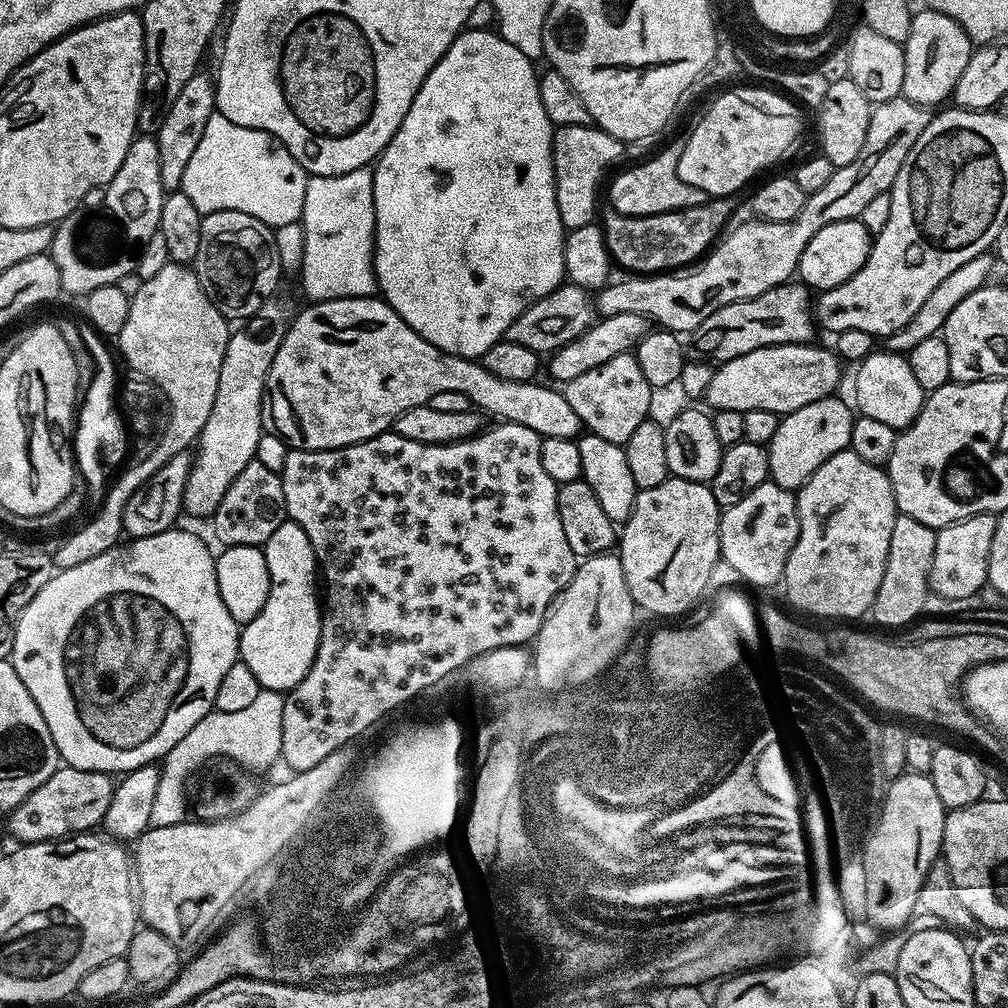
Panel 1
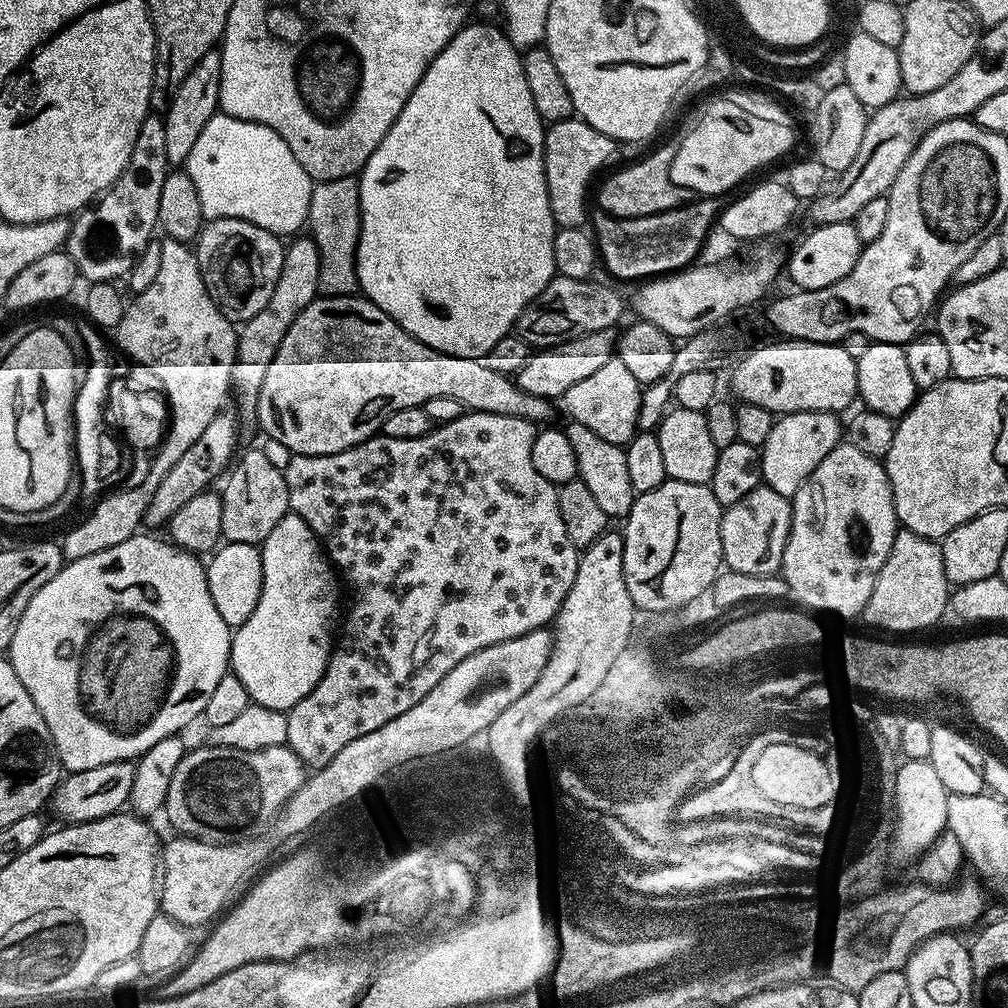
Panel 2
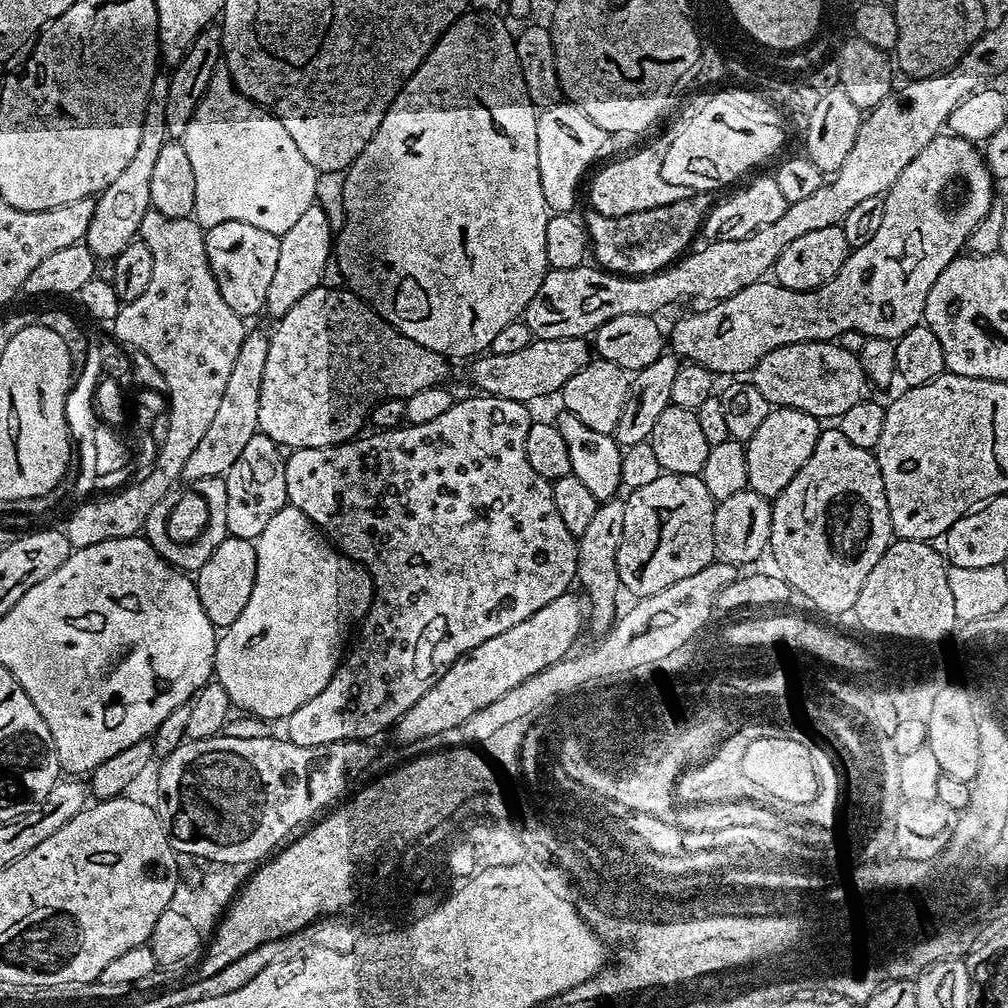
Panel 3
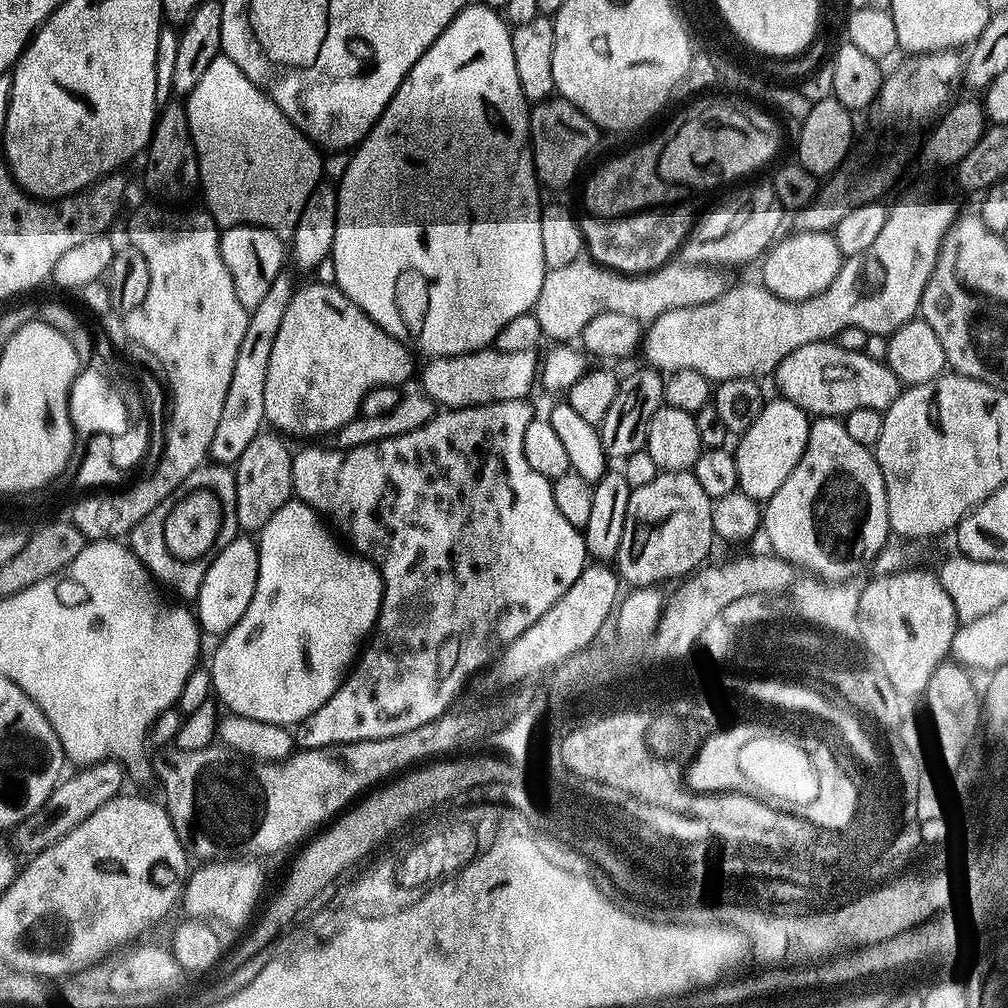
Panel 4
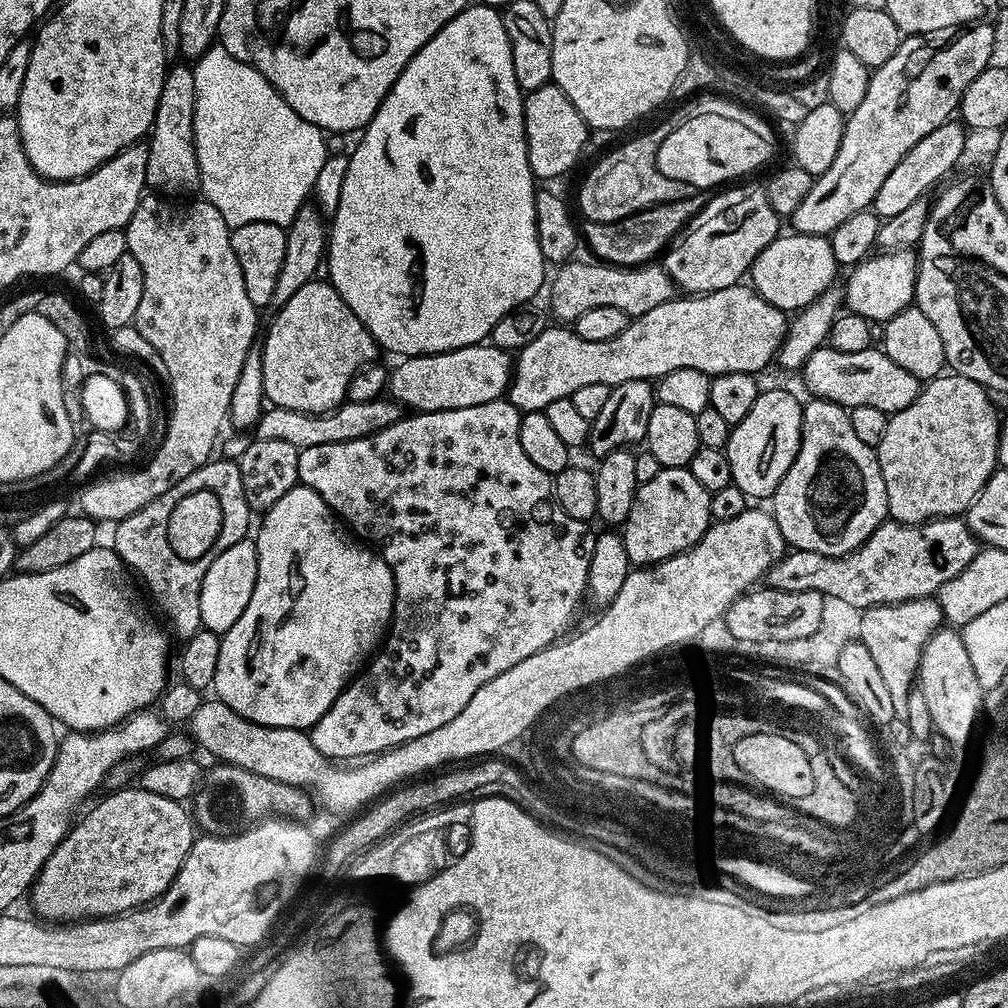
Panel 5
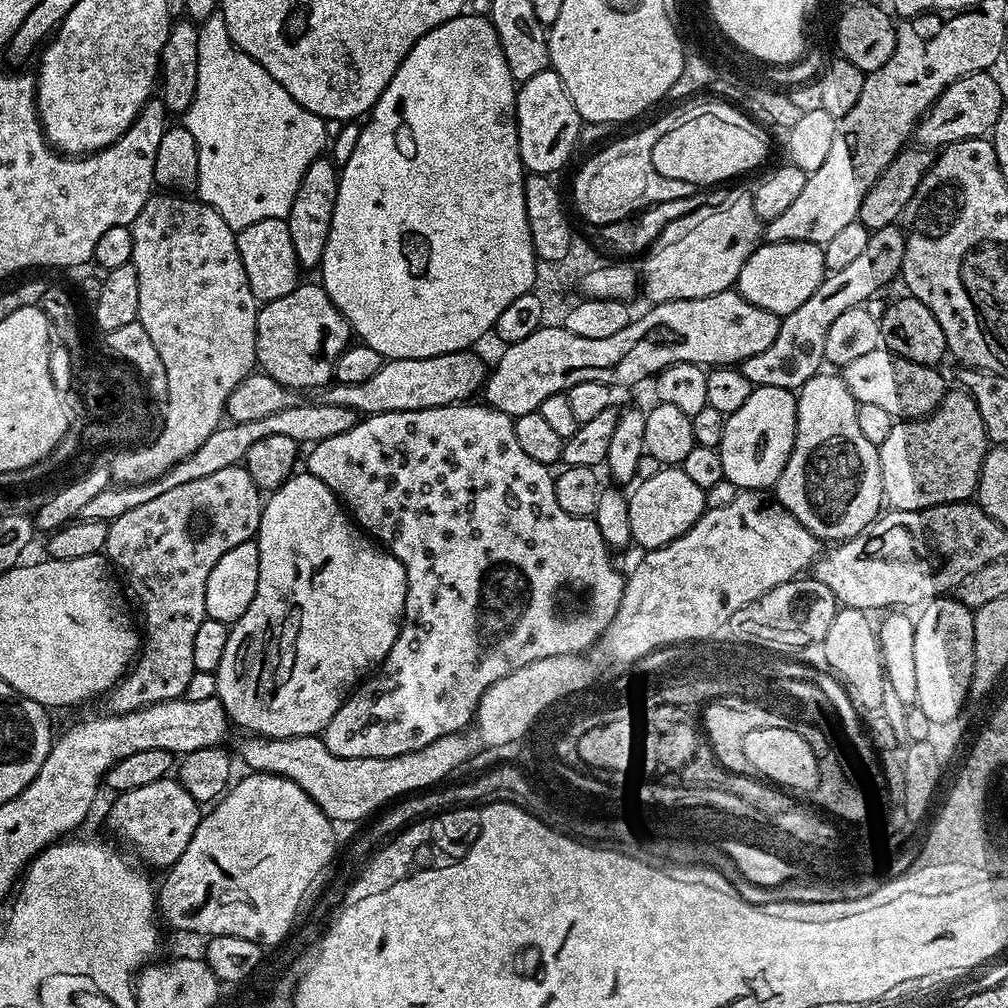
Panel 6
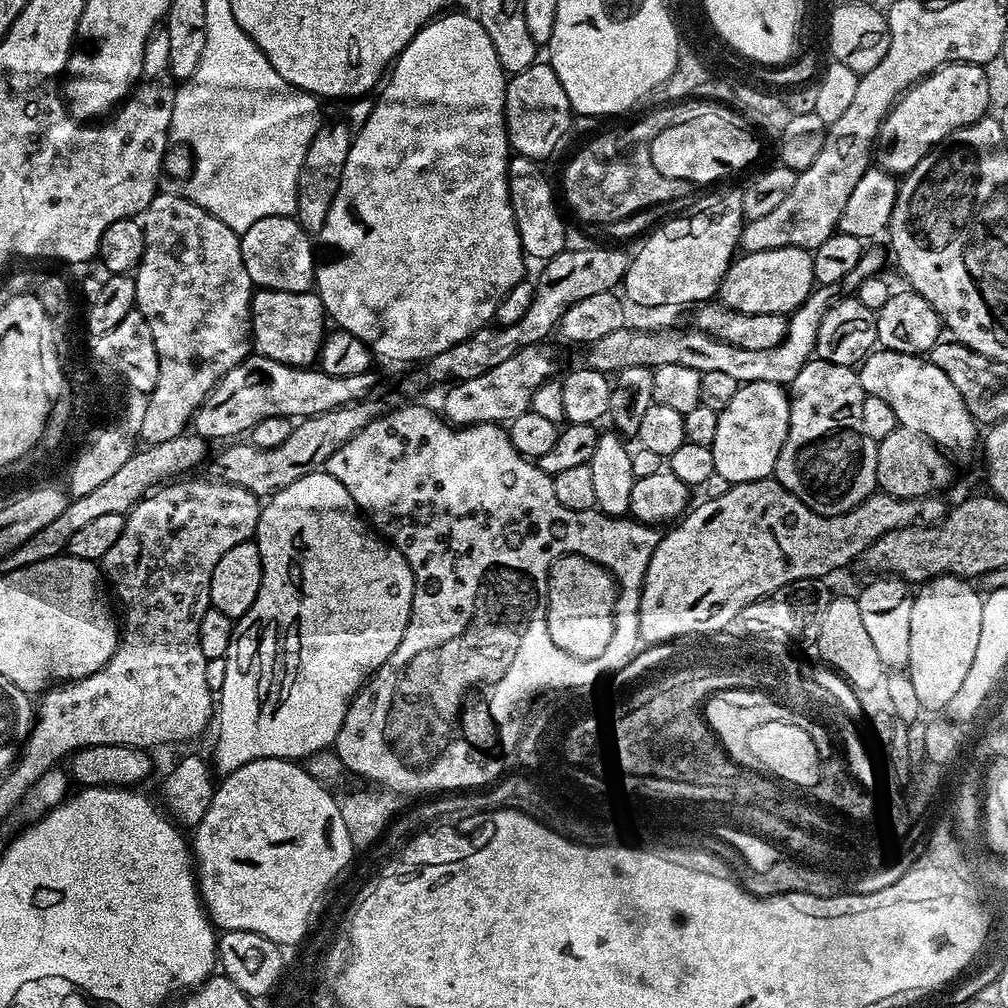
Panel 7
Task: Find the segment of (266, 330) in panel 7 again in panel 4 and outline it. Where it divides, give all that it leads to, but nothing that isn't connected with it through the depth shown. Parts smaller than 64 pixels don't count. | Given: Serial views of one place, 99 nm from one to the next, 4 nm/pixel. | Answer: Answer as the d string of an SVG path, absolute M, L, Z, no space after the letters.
M311 283L305 288L304 285L297 287L290 306L286 306L278 338L274 338L274 350L270 350L270 366L266 370L264 418L277 433L285 437L323 437L336 432L360 415L360 403L366 393L375 388L404 386L411 376L413 379L418 368L418 364L412 361L413 353L408 345L386 334L386 330L379 328L339 288L331 284Z

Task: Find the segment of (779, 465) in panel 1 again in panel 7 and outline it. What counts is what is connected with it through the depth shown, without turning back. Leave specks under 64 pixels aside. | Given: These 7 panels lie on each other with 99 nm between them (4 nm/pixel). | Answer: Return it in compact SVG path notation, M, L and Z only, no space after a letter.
M774 382L742 384L730 406L718 418L718 431L711 449L716 472L729 480L731 485L769 479L775 473L778 454L786 442L790 426L789 393L785 385Z

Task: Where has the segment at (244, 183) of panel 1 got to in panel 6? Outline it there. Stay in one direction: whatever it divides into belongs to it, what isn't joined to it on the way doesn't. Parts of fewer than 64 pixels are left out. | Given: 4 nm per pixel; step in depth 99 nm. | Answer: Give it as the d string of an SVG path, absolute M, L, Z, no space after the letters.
M214 14L198 28L198 90L194 102L186 113L186 126L194 134L198 150L199 199L208 204L233 230L254 226L262 218L287 217L290 206L298 194L302 174L310 162L321 159L320 152L329 147L329 125L320 116L310 114L254 58L250 58L228 36L224 17Z

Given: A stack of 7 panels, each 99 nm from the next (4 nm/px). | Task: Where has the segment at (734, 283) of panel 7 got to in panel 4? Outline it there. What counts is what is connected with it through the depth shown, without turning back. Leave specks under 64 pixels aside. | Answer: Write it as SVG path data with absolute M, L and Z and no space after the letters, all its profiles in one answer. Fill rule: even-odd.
M793 231L793 236L785 235L777 239L764 253L759 265L764 287L769 288L778 298L787 300L805 300L814 294L822 294L838 274L842 257L838 242L832 232ZM785 239L785 240L784 240ZM764 264L764 265L763 265Z

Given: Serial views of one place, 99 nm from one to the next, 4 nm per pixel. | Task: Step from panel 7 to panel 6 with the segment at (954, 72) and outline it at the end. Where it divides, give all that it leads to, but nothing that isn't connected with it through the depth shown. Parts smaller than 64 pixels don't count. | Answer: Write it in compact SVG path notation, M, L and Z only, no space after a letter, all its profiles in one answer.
M975 72L958 78L958 82L951 84L925 112L923 120L917 123L914 129L915 139L920 139L919 143L925 149L940 150L954 142L987 137L995 129L1004 103L1006 96L989 72Z

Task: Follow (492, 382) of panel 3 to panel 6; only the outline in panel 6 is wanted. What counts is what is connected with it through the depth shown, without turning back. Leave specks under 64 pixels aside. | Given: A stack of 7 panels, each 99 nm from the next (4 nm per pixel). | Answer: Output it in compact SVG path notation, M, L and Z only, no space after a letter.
M465 350L463 352L451 352L450 354L442 354L434 358L418 358L417 360L385 360L384 365L378 370L378 374L374 374L374 378L370 378L367 382L354 382L353 384L338 384L331 383L323 389L322 400L323 403L333 404L334 406L350 406L358 414L367 414L370 416L377 416L378 414L386 414L387 412L405 412L406 410L422 410L423 408L437 408L438 406L446 406L447 404L454 404L457 402L468 402L473 399L472 396L481 391L484 386L485 380L488 379L490 373L489 365L484 365L478 357L475 356L475 351Z

